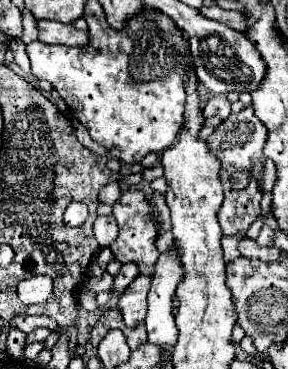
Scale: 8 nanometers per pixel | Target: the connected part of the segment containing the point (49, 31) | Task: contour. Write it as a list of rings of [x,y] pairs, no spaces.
[[[38,20],[40,42],[44,44],[64,44],[64,46],[86,46],[88,32],[76,30],[74,26],[66,26],[54,20]]]

